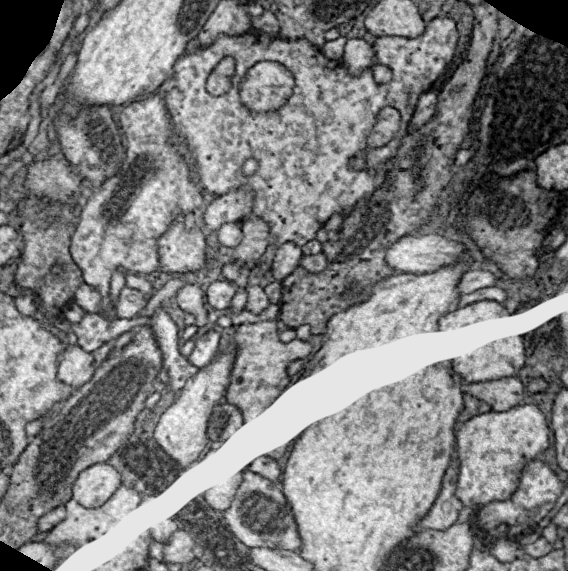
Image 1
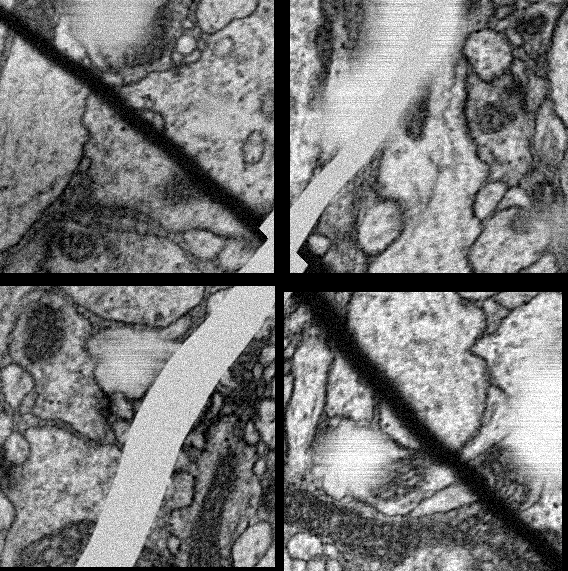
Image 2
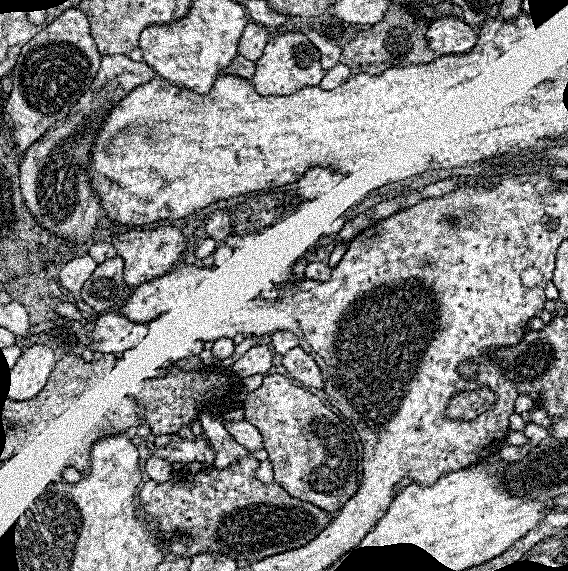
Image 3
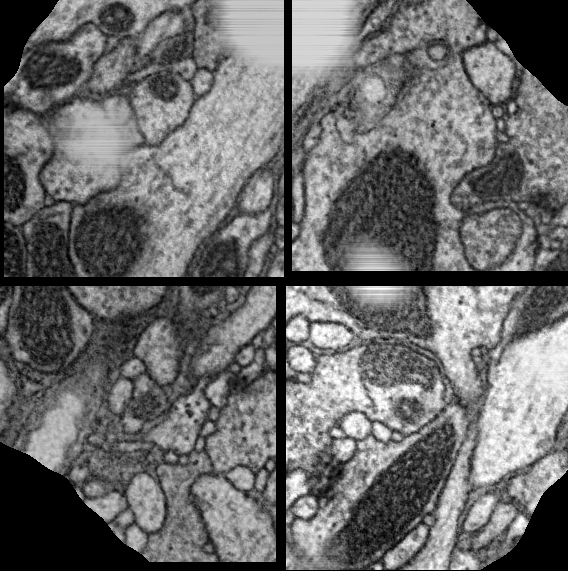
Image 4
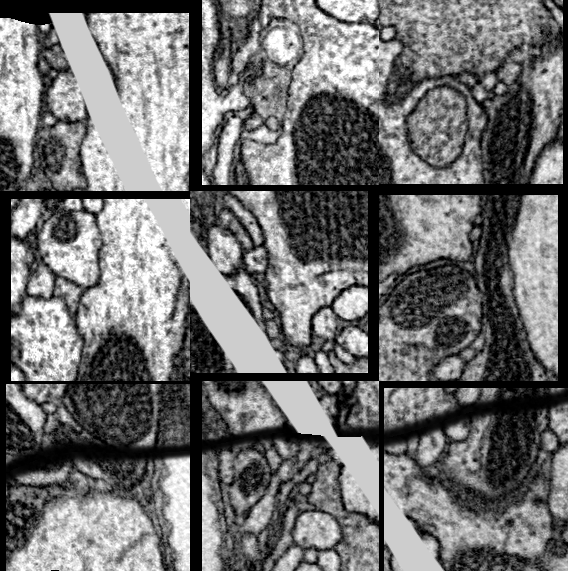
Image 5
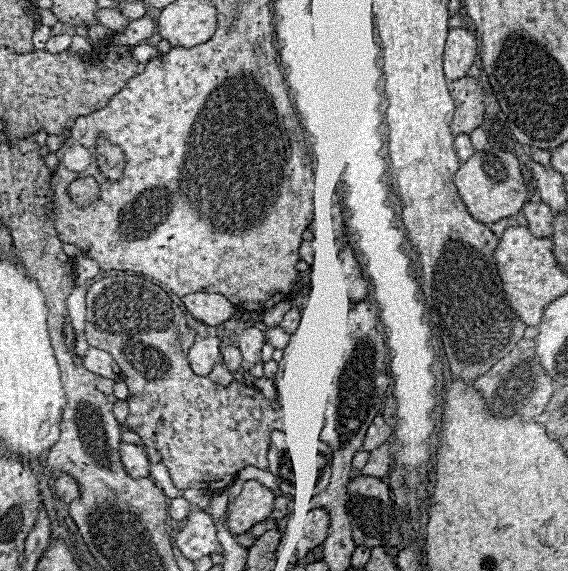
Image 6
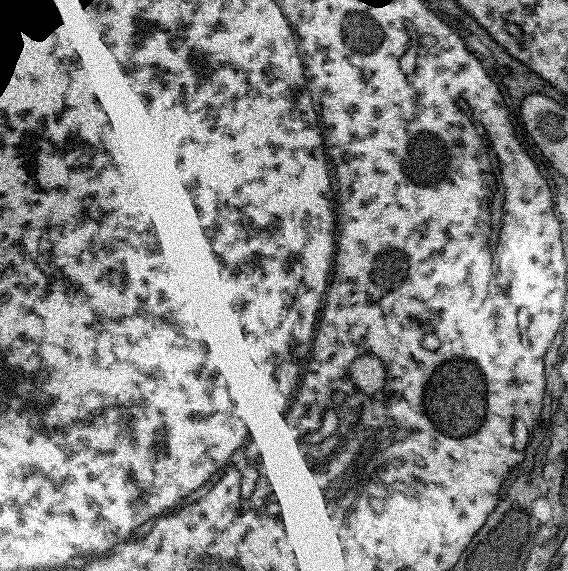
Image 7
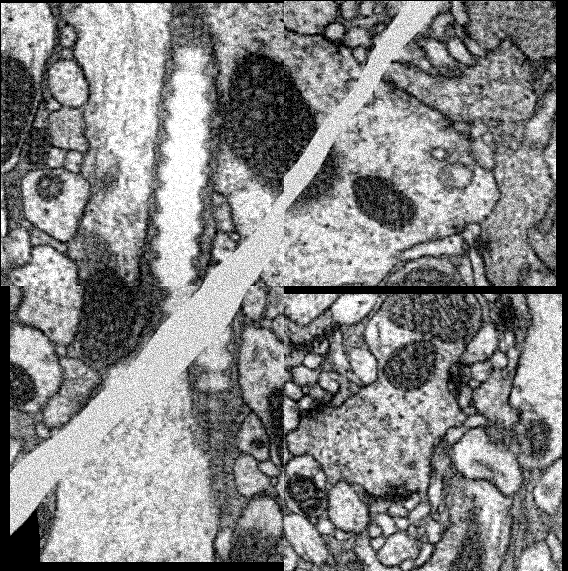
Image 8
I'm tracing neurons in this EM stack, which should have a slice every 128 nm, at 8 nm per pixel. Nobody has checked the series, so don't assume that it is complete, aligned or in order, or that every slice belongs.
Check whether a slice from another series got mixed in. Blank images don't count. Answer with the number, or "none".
7

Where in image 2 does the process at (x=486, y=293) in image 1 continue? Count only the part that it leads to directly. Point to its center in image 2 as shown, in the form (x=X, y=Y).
(x=517, y=198)

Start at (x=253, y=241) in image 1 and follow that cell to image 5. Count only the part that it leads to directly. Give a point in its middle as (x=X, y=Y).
(x=324, y=323)

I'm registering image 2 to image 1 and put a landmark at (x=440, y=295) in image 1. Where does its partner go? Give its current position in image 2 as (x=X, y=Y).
(x=449, y=236)

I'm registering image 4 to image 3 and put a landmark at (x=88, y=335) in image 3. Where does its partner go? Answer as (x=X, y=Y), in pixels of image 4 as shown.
(x=167, y=442)

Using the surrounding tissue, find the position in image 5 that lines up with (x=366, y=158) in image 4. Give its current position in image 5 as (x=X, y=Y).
(x=303, y=147)

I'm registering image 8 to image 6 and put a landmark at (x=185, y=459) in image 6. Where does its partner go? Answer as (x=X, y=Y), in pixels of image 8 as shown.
(x=410, y=460)

